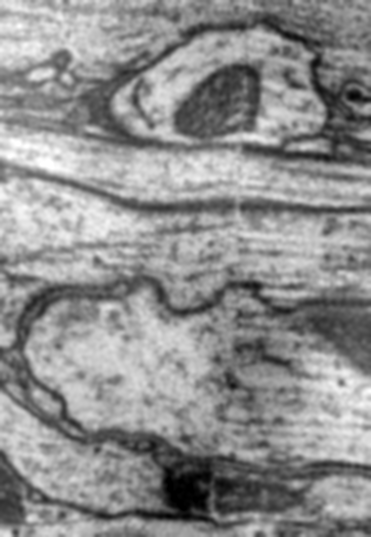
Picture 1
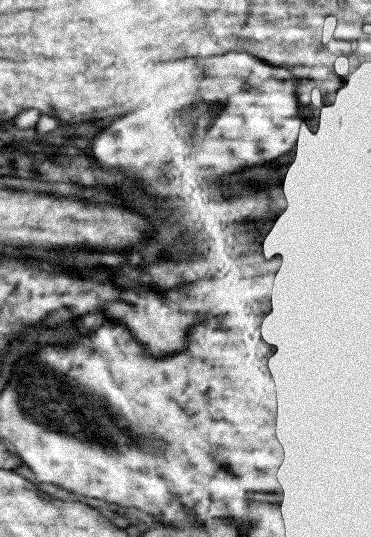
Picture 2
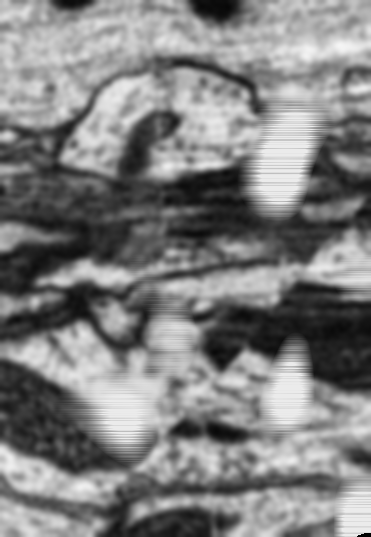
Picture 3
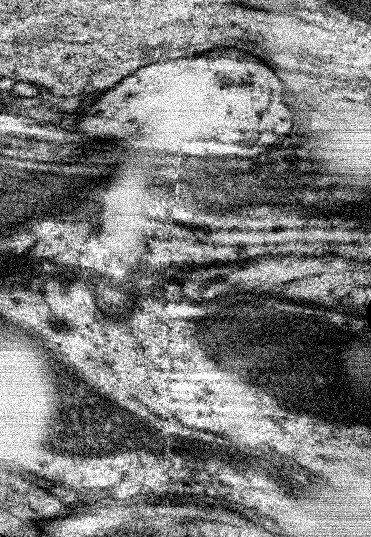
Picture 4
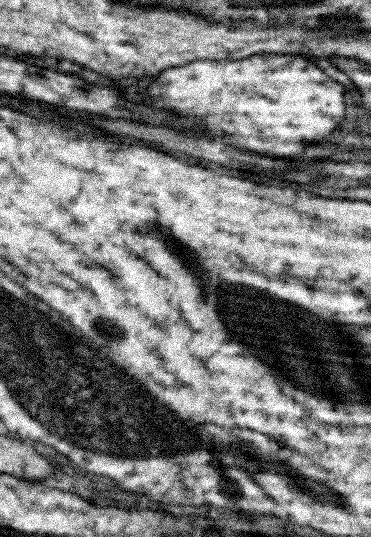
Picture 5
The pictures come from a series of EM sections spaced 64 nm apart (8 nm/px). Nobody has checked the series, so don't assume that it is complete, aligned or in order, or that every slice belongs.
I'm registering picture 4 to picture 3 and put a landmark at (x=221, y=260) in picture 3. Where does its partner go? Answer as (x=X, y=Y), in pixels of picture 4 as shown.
(x=234, y=253)

